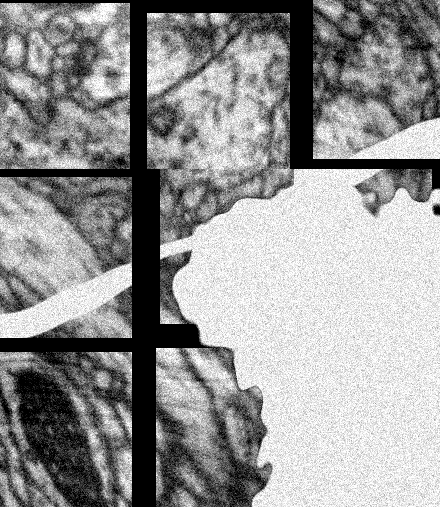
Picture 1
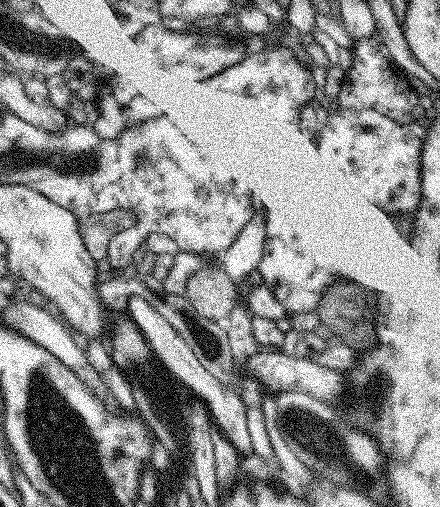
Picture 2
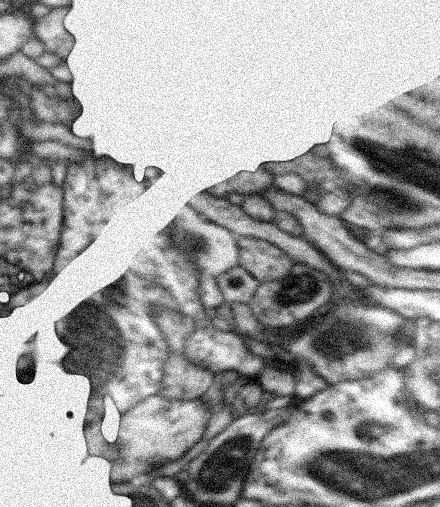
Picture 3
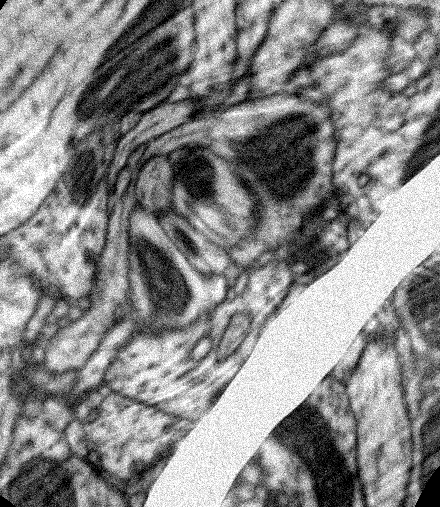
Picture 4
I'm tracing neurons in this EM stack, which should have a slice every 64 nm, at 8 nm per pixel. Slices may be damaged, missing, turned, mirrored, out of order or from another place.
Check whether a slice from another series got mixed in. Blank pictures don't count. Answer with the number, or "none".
none

